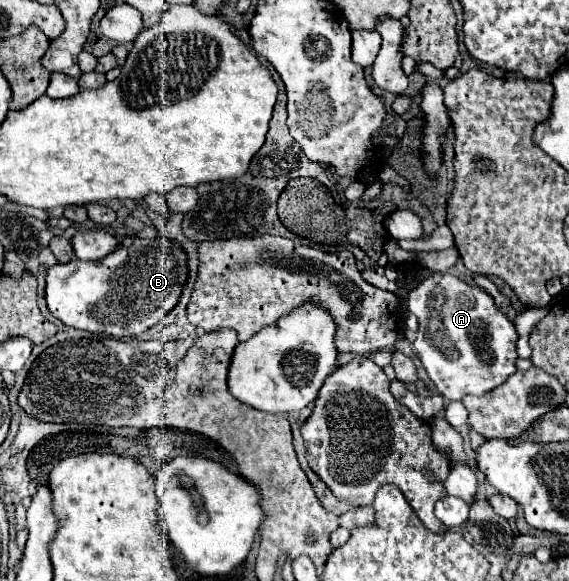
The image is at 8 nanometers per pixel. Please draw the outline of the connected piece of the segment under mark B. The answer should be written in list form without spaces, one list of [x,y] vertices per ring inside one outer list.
[[[132,237],[132,245],[118,245],[110,255],[100,261],[72,259],[70,263],[56,263],[46,275],[46,303],[54,317],[64,325],[84,329],[90,333],[104,333],[114,339],[136,337],[148,327],[162,321],[162,317],[172,311],[182,295],[188,281],[188,257],[186,251],[166,237]]]

